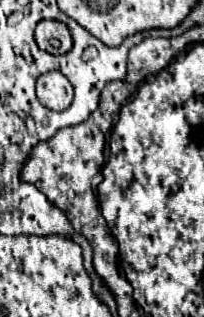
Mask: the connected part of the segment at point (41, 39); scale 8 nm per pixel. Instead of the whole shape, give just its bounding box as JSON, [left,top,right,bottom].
[35,21,73,55]

